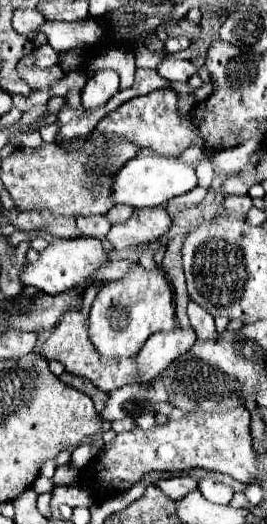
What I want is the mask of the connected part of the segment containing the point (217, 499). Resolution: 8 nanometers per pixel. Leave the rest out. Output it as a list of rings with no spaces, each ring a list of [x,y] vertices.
[[[203,478],[199,480],[199,492],[215,502],[215,504],[229,504],[231,498],[233,498],[233,488],[229,484],[223,484],[223,482],[215,482],[211,478]]]

